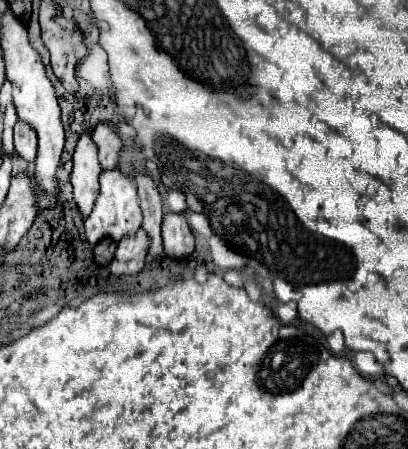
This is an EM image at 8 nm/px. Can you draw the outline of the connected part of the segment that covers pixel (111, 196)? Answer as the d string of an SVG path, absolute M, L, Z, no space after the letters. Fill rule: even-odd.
M105 170L105 172L101 172L99 182L101 182L101 192L95 200L95 208L93 208L91 216L85 220L87 242L91 246L97 246L97 242L103 238L111 238L113 242L121 242L123 238L133 238L143 222L135 180L121 174L119 170Z

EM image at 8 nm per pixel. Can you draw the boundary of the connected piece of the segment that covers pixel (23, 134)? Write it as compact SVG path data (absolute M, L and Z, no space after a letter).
M21 120L15 124L15 152L27 164L31 164L37 156L37 136L27 124L21 124Z

